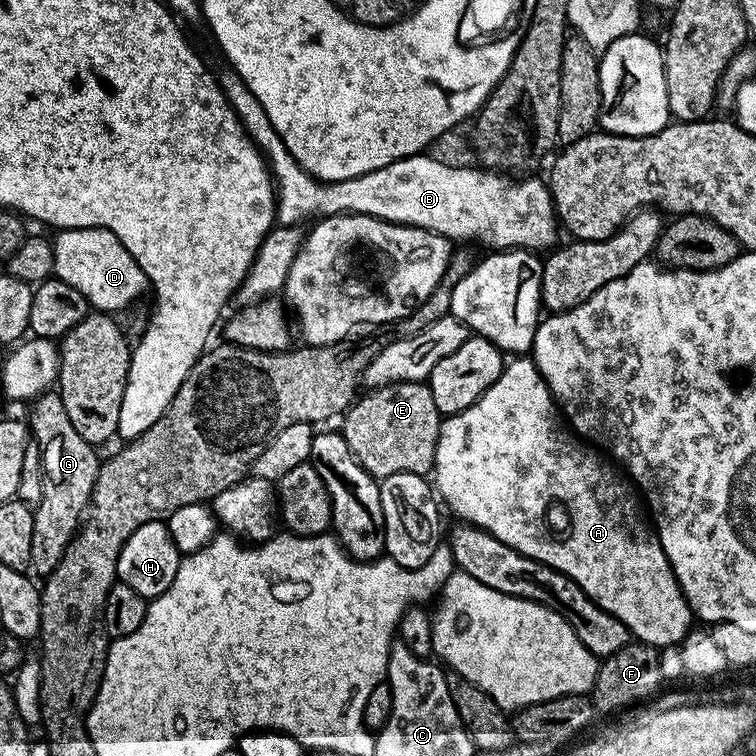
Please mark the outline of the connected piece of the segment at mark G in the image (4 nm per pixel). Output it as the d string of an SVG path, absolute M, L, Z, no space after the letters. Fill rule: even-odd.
M49 390L31 401L32 413L26 416L31 435L44 454L44 489L42 502L34 510L34 546L31 567L47 578L58 566L64 551L72 543L92 501L94 482L100 473L101 457L96 457L97 449L70 423L66 406L62 406L59 391Z

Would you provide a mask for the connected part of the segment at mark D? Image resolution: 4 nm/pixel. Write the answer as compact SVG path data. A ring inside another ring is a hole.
M66 228L55 233L54 250L55 279L74 286L82 298L86 298L95 311L117 314L127 304L138 299L150 285L142 266L134 262L130 250L118 242L118 238L105 228Z

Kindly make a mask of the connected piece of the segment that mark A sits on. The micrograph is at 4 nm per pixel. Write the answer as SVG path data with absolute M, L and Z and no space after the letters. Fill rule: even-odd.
M512 358L505 363L504 373L500 375L498 382L494 382L494 386L490 386L490 390L486 390L486 394L482 394L482 398L478 398L466 410L456 412L452 416L444 416L441 419L438 446L436 447L436 467L434 469L436 484L434 480L434 488L439 499L443 503L444 500L448 503L448 508L456 515L457 521L486 530L494 538L498 538L498 542L506 542L506 546L518 550L526 558L534 558L562 574L566 574L599 608L622 621L628 627L629 633L639 643L653 644L659 649L668 645L679 645L693 627L694 613L688 607L688 600L662 550L660 537L656 535L653 525L646 519L641 497L638 495L637 489L630 486L629 477L623 471L615 472L611 468L613 465L603 455L595 456L591 451L595 452L566 423L560 409L556 406L555 398L550 394L546 382L542 378L542 374L536 369L536 361L531 358Z

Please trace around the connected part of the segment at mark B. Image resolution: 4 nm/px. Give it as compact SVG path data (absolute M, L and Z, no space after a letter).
M225 70L224 73L219 73L218 79L220 81L220 89L224 91L224 97L228 100L228 105L236 111L238 118L240 119L240 125L243 126L244 131L247 132L248 137L255 142L256 147L260 149L264 154L264 159L267 160L269 169L272 173L272 179L274 181L274 187L276 190L276 220L284 226L300 226L307 222L315 221L317 218L323 218L325 216L339 216L341 214L355 214L357 216L373 216L379 220L385 220L391 224L409 224L415 228L425 228L431 232L437 232L438 235L446 237L453 242L459 242L459 240L481 240L484 244L489 244L489 249L492 250L548 250L557 243L556 240L556 228L558 232L558 221L556 218L556 207L552 204L552 191L547 186L547 183L543 179L540 180L524 180L528 178L516 178L511 184L509 177L505 173L499 170L485 170L483 167L475 166L476 168L468 168L469 166L461 166L453 164L447 159L435 160L434 157L428 156L429 154L421 154L418 156L411 156L410 158L402 158L398 162L390 162L390 166L382 166L378 170L374 170L370 174L362 174L361 176L355 176L349 180L339 180L338 182L325 182L323 180L316 179L315 176L310 175L300 163L290 154L290 150L286 150L286 146L282 142L282 138L274 130L274 126L270 122L270 118L266 118L266 110L262 110L262 106L258 102L258 98L254 98L254 94L246 86L246 82L238 73Z

